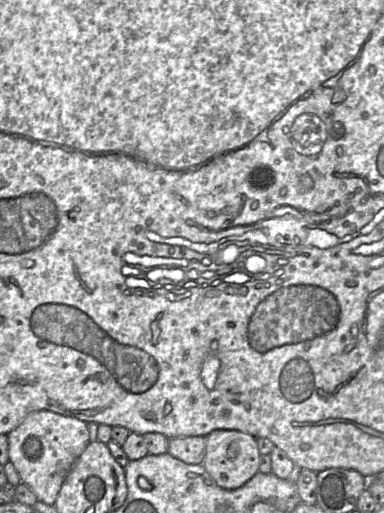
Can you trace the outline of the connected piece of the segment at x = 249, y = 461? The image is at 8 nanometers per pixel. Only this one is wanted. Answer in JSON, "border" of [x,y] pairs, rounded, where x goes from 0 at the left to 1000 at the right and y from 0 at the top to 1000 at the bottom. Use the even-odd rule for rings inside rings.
{"border":[[[557,838],[536,852],[529,908],[570,949],[612,955],[674,918],[677,887],[667,854],[656,848],[620,838]]]}

